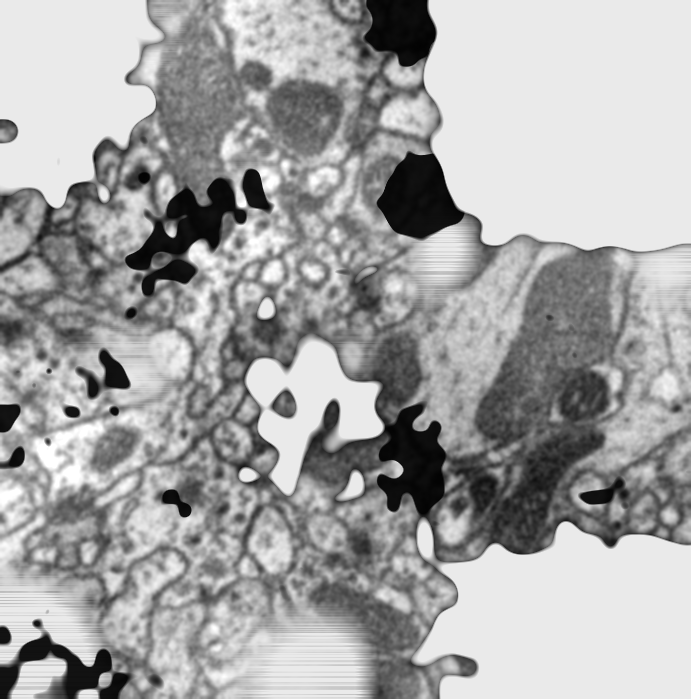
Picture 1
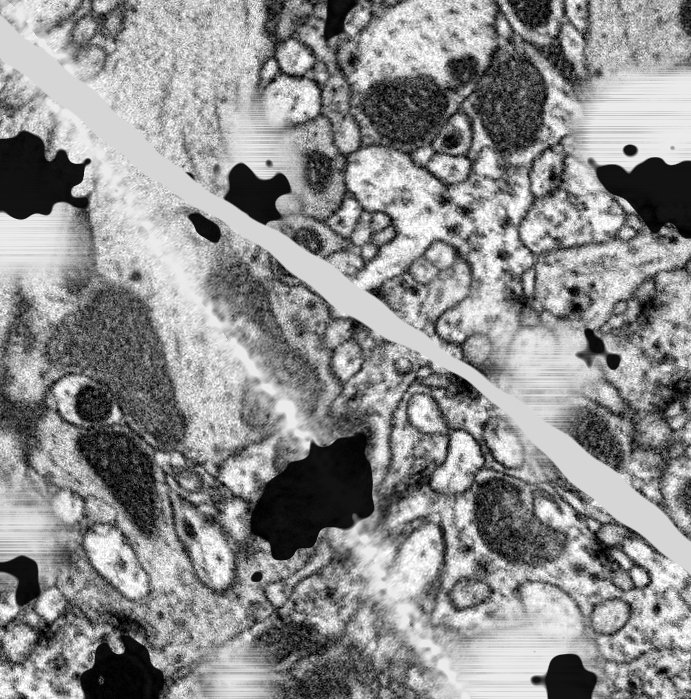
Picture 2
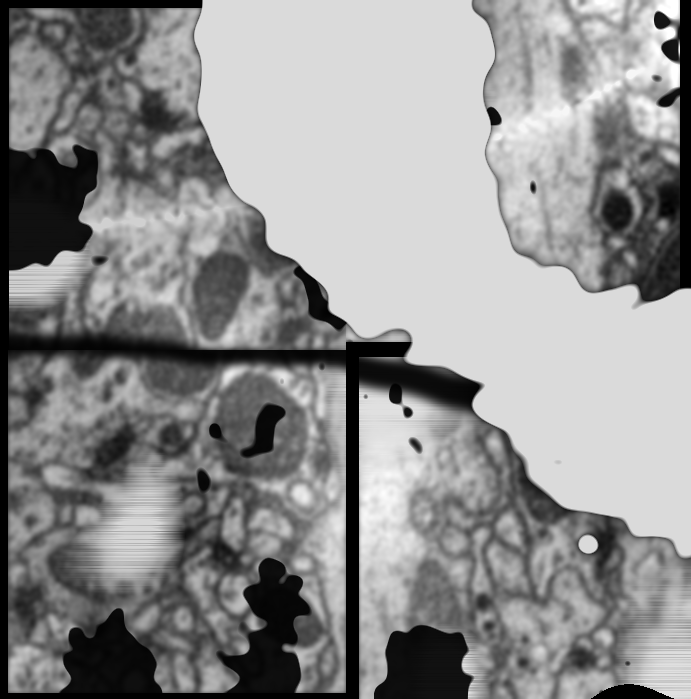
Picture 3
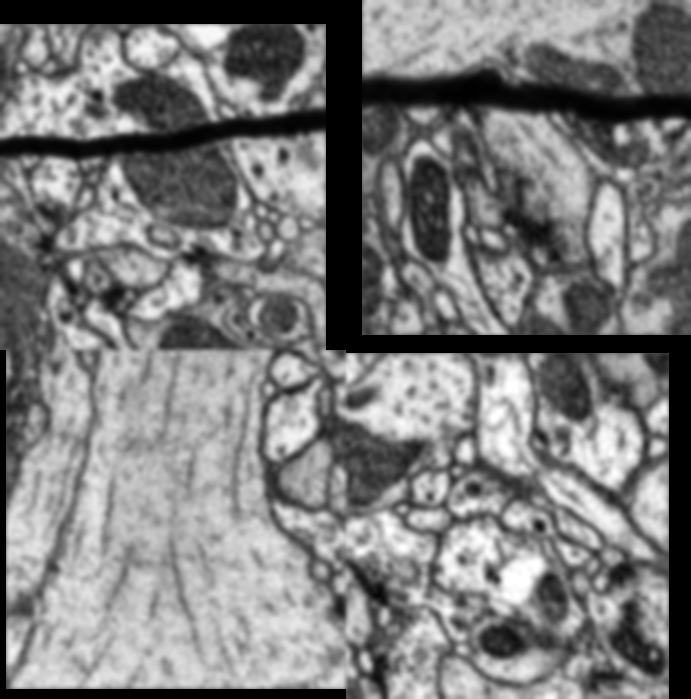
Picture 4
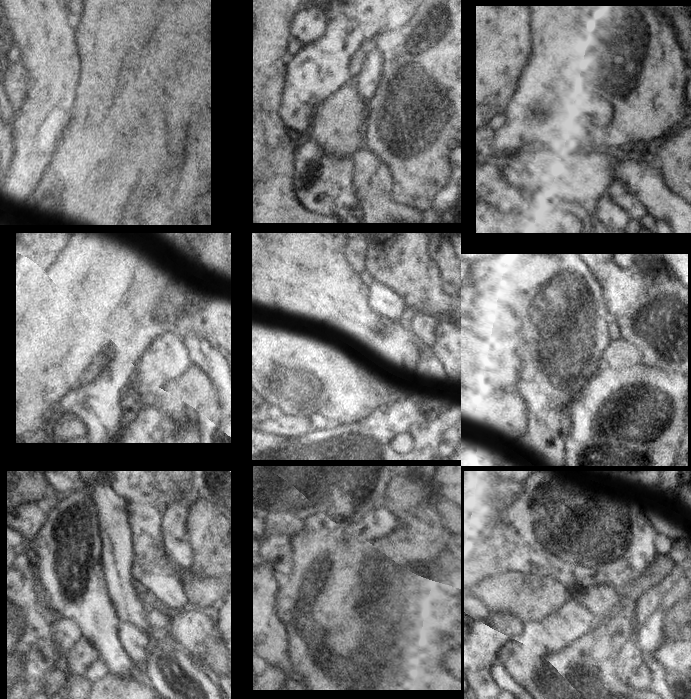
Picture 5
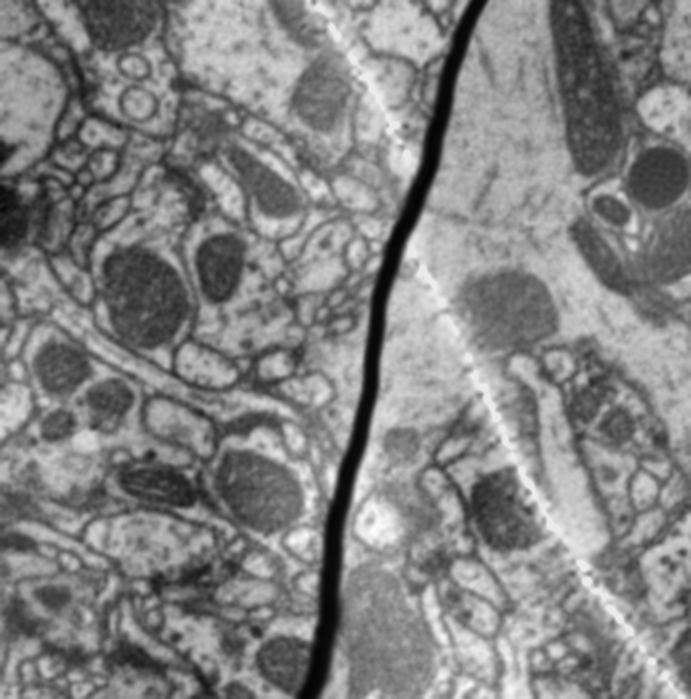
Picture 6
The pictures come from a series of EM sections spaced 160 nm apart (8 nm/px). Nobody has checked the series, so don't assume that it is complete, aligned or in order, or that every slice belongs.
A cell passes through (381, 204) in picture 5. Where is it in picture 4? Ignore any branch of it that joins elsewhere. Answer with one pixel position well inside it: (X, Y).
(342, 498)

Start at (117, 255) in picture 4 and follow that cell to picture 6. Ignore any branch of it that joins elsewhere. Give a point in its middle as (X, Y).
(237, 589)

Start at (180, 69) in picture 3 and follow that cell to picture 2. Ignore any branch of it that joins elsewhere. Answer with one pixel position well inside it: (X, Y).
(411, 67)

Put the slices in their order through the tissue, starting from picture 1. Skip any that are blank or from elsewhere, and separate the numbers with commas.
1, 2, 4, 5, 6, 3

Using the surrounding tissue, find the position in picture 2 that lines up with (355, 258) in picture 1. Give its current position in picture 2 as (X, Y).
(350, 256)

